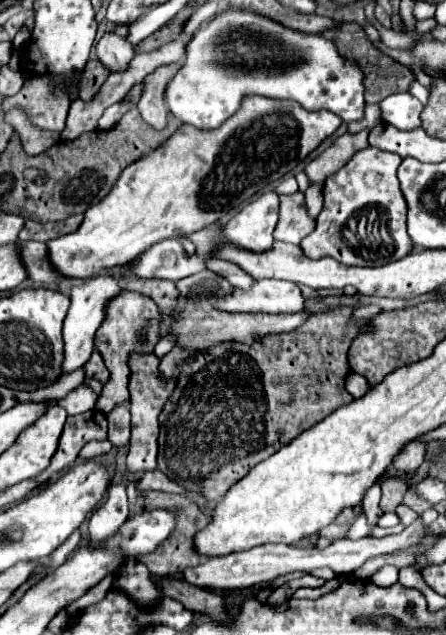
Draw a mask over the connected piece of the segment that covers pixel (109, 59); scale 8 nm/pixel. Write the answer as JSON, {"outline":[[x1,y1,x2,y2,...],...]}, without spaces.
{"outline":[[106,31,104,33,104,37,96,45,96,53,98,53,98,59,110,71,122,71,122,69,126,69,128,61,134,57,132,45,124,37,114,33,114,31]]}

